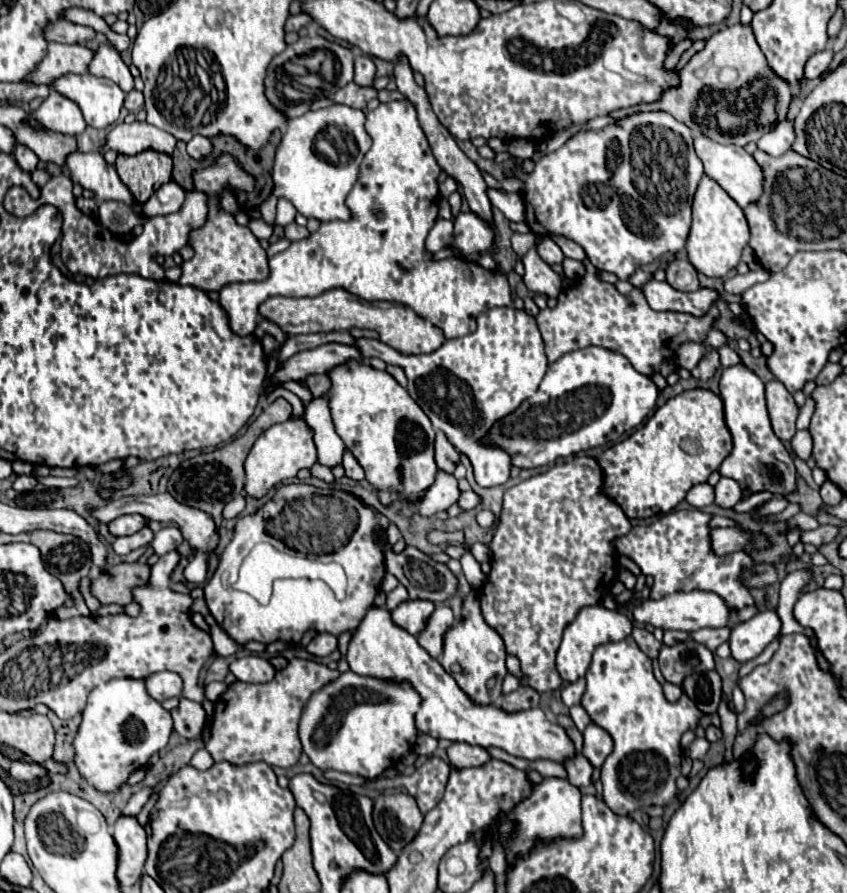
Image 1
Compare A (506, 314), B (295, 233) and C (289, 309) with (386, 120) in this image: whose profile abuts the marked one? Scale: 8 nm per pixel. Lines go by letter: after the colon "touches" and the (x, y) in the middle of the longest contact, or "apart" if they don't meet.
A: touches (476, 321)
B: touches (302, 238)
C: touches (360, 298)

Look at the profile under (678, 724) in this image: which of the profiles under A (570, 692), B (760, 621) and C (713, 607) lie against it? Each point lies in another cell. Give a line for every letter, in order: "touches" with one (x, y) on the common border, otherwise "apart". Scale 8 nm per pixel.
A: touches (584, 691)
B: apart
C: apart

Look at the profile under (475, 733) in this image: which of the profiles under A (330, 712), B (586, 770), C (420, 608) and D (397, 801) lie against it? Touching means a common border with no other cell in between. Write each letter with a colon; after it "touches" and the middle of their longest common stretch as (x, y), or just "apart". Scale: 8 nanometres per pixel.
A: touches (397, 681)
B: touches (571, 758)
C: touches (401, 626)
D: apart

